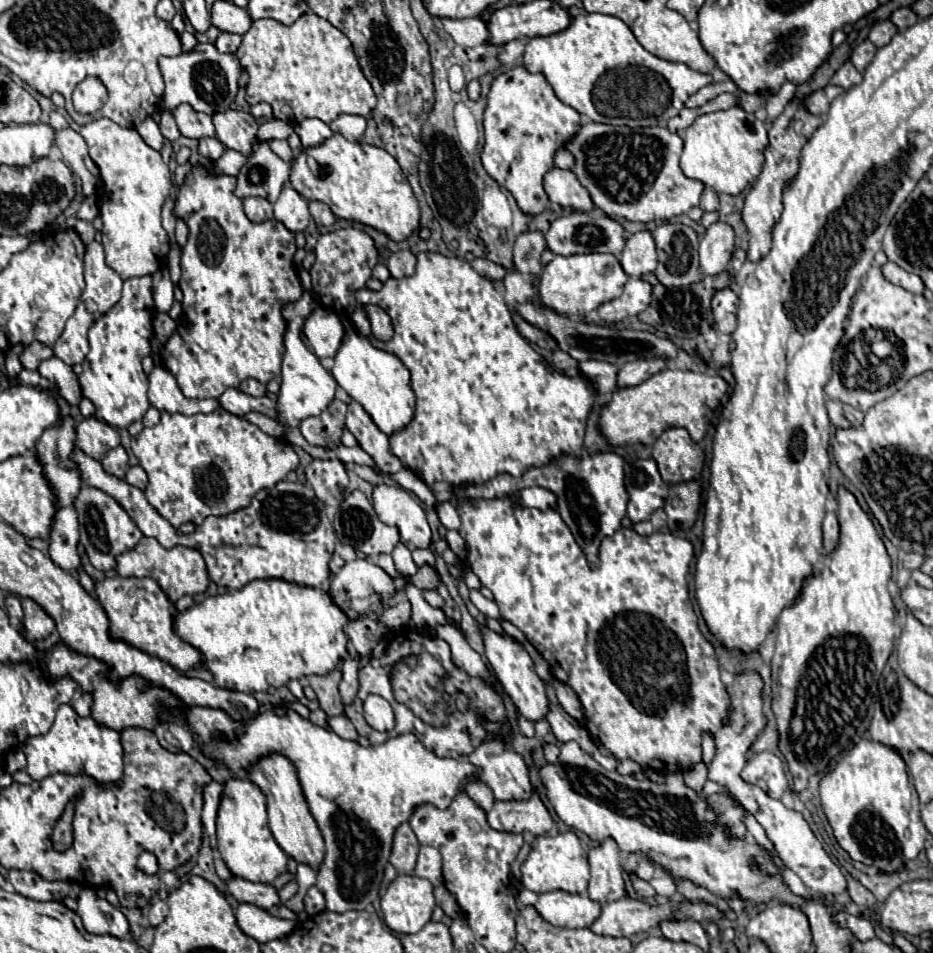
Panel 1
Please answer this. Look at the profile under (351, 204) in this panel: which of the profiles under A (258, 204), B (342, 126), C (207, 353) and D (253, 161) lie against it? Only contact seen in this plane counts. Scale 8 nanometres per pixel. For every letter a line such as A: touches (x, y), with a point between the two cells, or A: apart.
A: apart
B: touches (346, 138)
C: apart
D: touches (289, 173)

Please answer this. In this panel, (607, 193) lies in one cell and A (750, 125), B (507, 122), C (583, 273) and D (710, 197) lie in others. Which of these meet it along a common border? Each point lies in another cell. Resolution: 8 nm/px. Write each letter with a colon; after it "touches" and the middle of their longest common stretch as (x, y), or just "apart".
A: touches (681, 167)
B: touches (573, 134)
C: apart
D: touches (701, 196)

